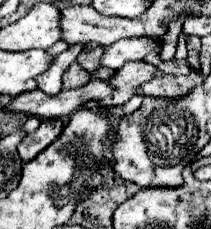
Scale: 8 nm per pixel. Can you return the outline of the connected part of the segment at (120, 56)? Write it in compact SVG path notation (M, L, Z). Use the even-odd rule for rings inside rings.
M132 38L132 40L118 40L116 44L110 44L104 48L102 56L102 66L114 68L116 64L126 64L126 62L140 62L144 60L150 52L160 54L162 52L162 42L156 42L152 38Z

